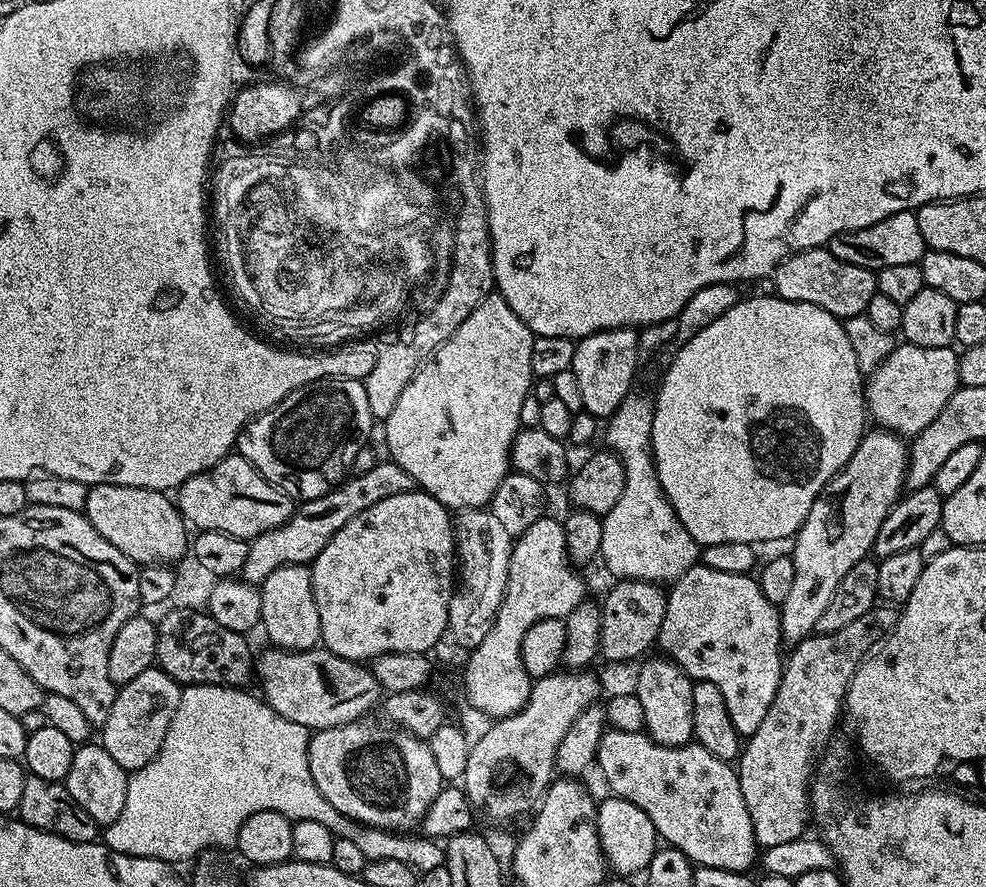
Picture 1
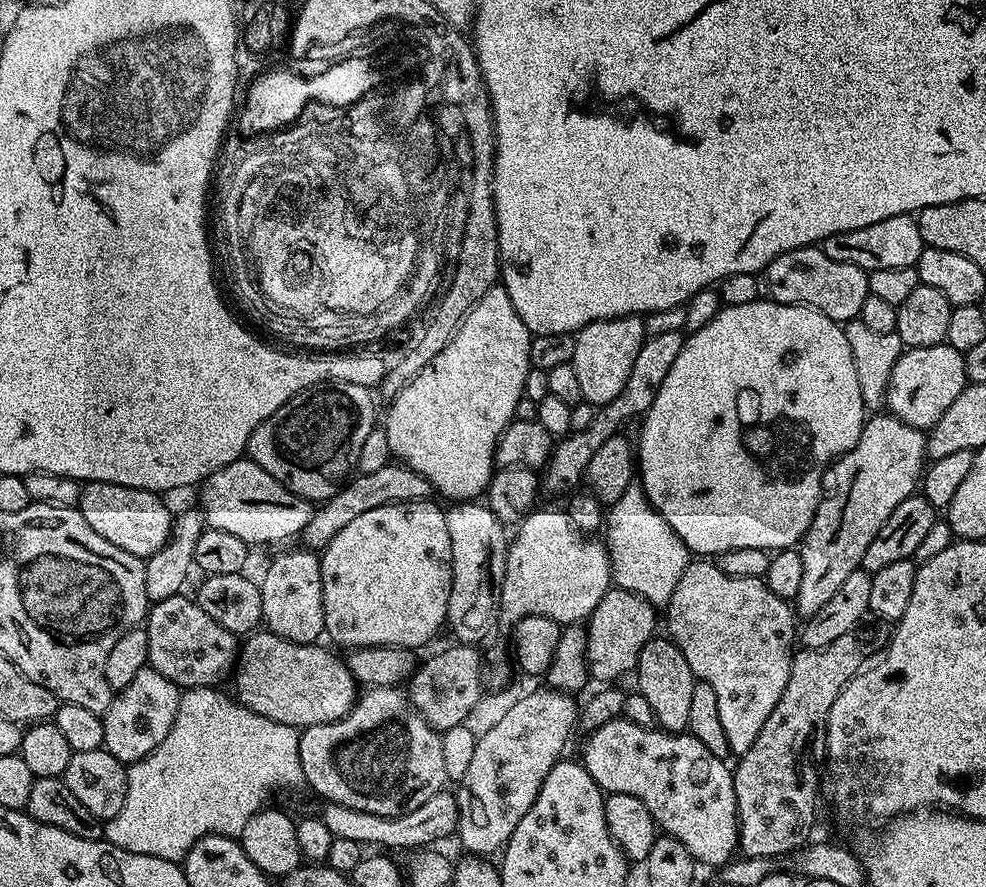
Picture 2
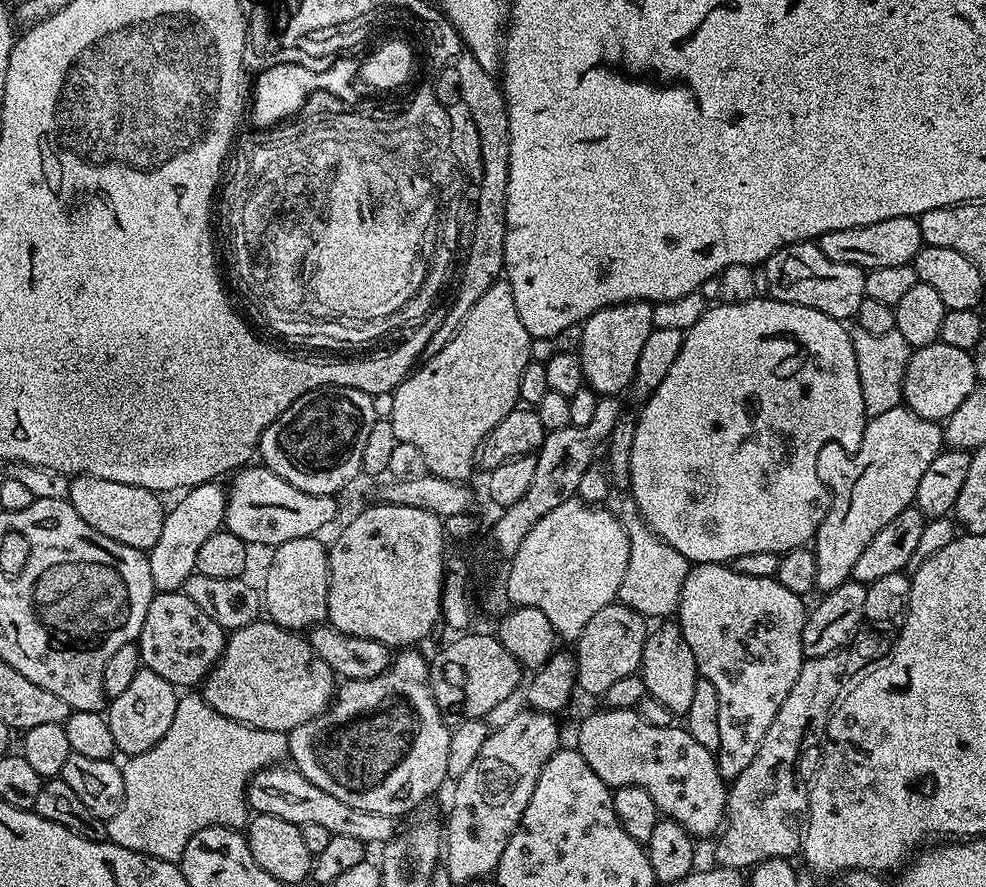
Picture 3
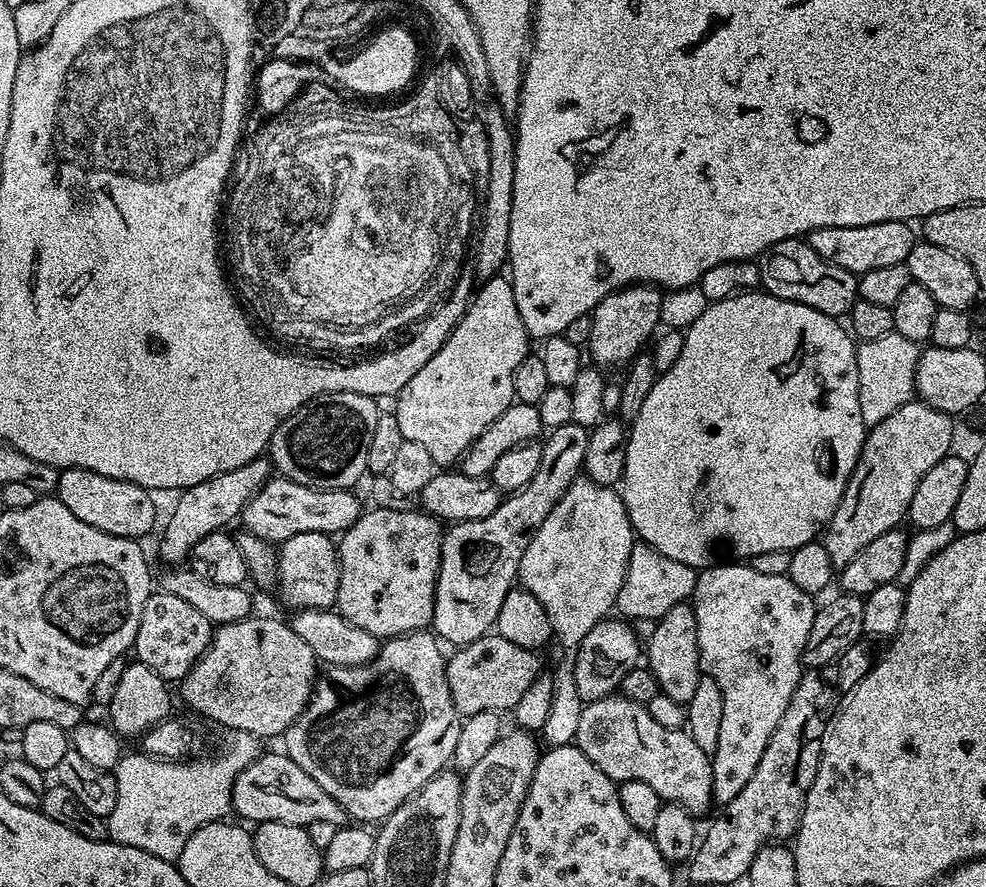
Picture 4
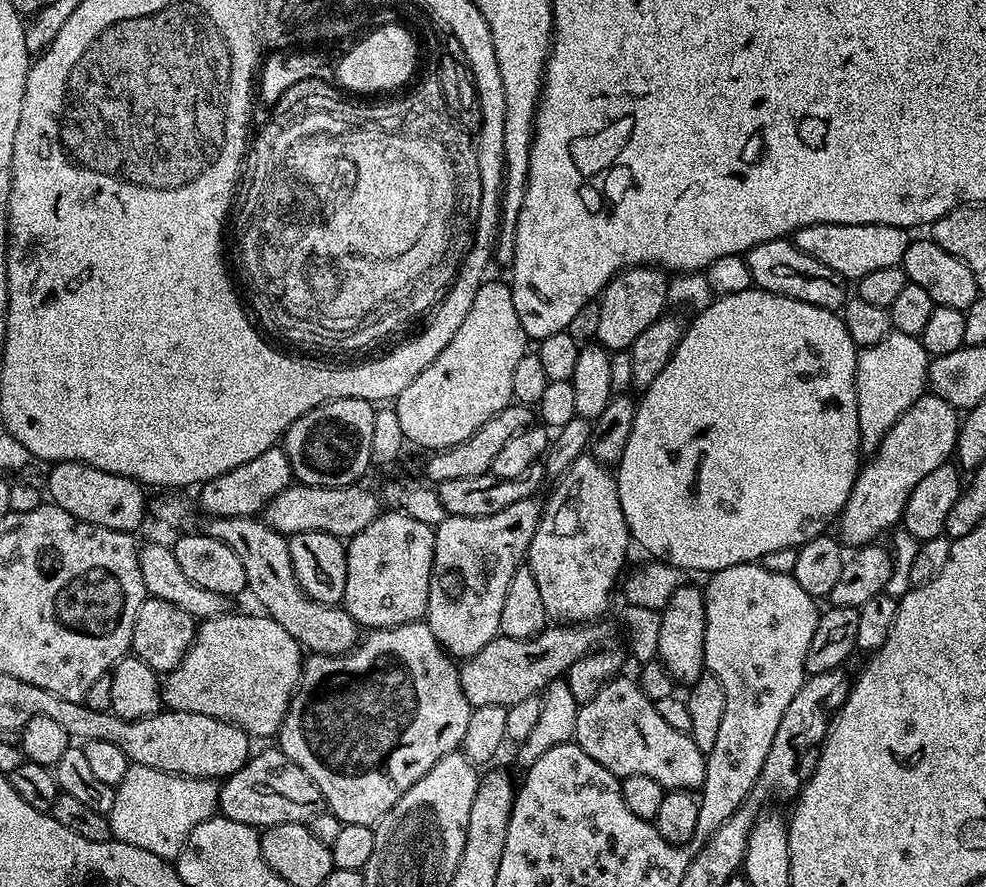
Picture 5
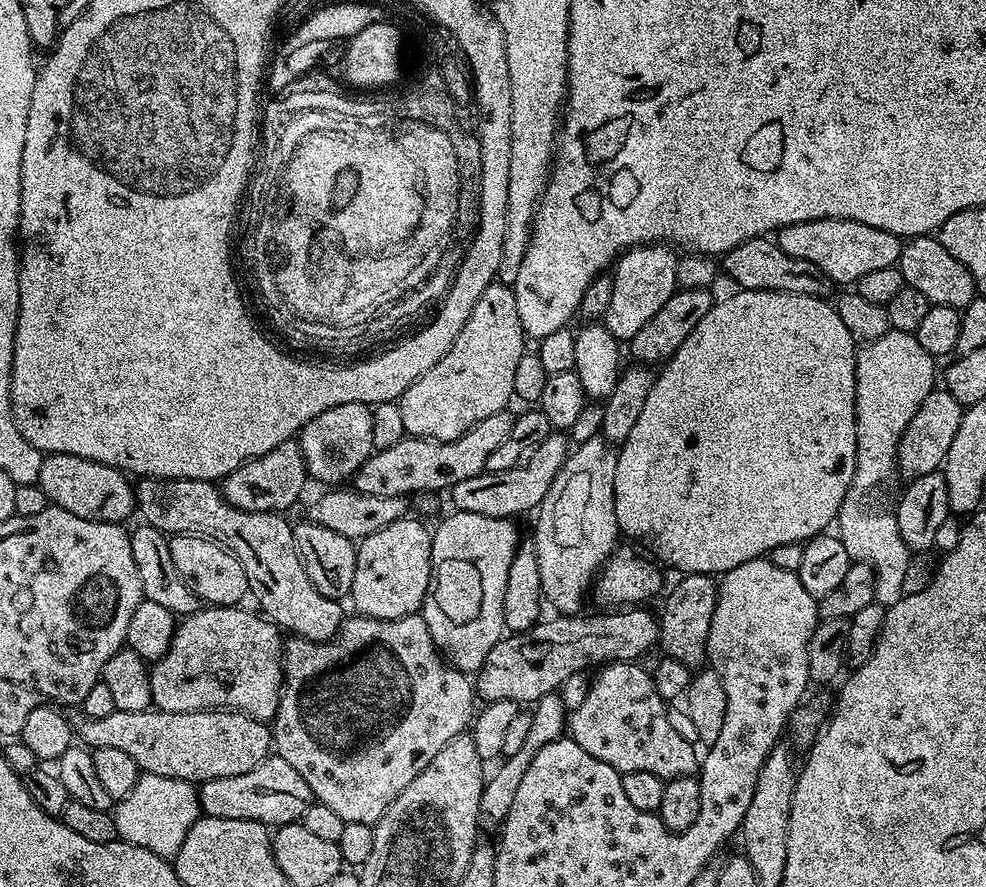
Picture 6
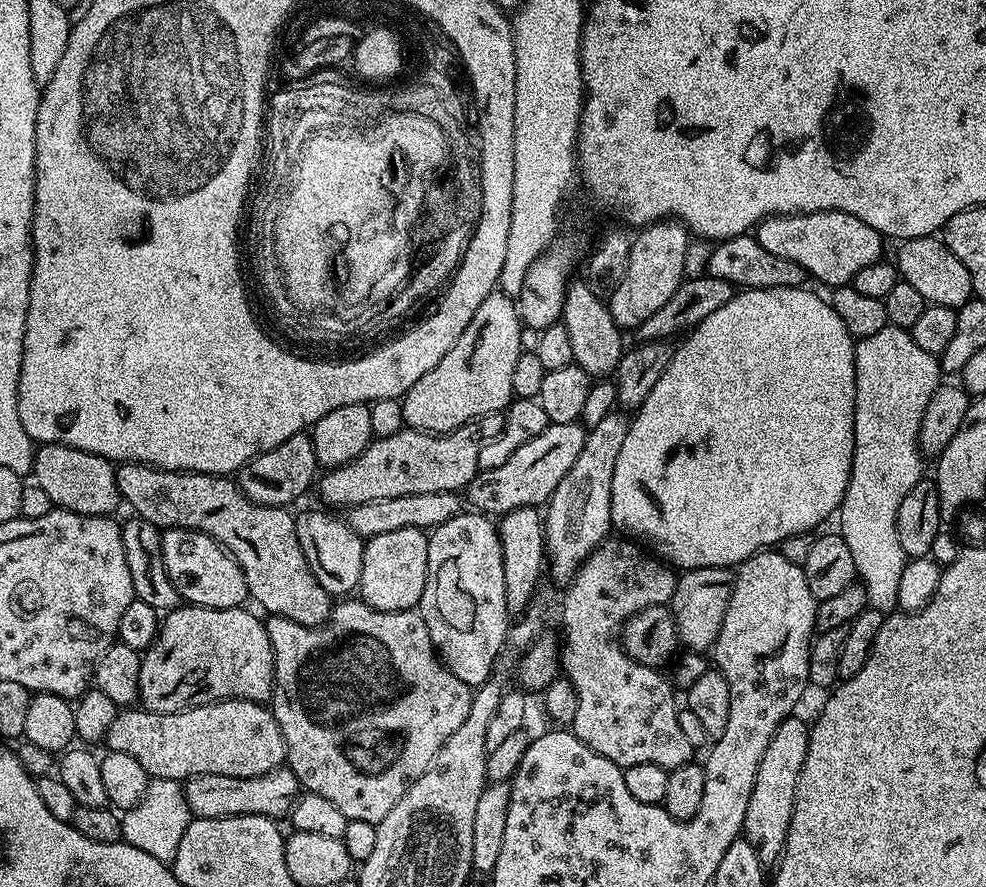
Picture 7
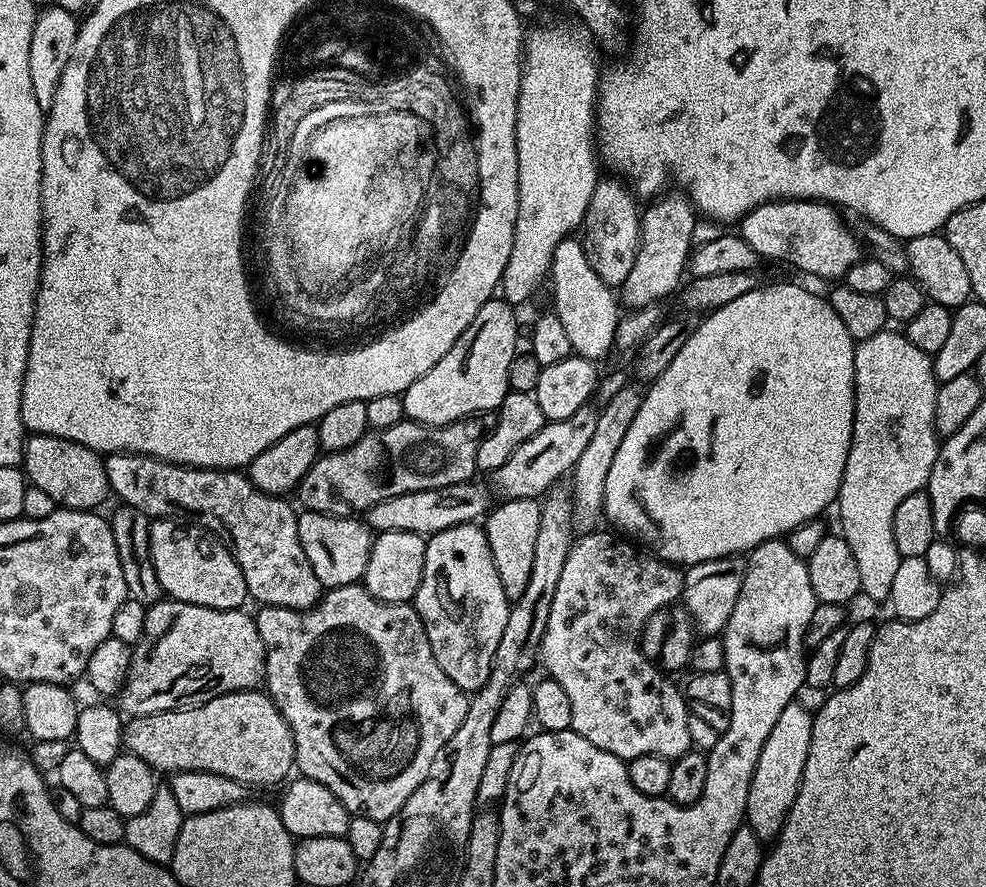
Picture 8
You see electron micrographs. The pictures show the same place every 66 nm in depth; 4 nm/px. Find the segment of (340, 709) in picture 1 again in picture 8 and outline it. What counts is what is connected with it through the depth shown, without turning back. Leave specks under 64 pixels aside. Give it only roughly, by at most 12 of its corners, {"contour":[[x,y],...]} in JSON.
{"contour":[[147,605],[118,708],[191,708],[264,683],[240,608]]}

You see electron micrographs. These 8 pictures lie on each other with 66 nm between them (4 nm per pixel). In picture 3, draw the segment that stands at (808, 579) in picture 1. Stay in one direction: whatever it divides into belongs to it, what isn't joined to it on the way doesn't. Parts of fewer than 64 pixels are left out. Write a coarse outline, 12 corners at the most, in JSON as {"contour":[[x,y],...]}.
{"contour":[[901,406],[850,454],[816,455],[831,493],[814,537],[821,593],[902,510],[945,444]]}

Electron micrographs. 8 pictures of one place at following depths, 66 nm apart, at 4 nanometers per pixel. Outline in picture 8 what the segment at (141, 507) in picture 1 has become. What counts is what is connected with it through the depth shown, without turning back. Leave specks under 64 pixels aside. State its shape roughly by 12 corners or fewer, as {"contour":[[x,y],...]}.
{"contour":[[46,434],[24,441],[29,485],[61,508],[109,499],[104,456]]}

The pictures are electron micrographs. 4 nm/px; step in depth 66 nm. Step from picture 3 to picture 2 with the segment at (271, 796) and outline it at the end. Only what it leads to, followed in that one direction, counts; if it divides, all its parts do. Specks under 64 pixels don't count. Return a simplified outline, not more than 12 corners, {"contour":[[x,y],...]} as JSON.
{"contour":[[448,790],[401,816],[323,805],[334,838],[423,850],[455,833]]}

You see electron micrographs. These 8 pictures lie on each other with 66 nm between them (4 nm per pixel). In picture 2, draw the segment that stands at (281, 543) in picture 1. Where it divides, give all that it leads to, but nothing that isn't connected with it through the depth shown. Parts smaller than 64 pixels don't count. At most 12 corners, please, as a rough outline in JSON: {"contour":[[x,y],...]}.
{"contour":[[403,462],[353,475],[312,513],[303,547],[322,550],[366,510],[427,500]]}

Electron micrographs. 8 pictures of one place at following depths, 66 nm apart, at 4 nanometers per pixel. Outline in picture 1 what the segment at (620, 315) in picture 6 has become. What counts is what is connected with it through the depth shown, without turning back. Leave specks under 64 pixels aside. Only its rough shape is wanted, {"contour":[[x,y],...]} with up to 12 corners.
{"contour":[[635,328],[576,341],[584,411],[612,416],[633,391]]}

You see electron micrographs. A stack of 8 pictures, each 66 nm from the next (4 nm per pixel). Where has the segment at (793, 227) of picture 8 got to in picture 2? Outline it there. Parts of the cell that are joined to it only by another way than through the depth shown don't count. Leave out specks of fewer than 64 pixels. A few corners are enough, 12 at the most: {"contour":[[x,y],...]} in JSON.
{"contour":[[911,215],[830,234],[834,262],[915,268],[926,247]]}

